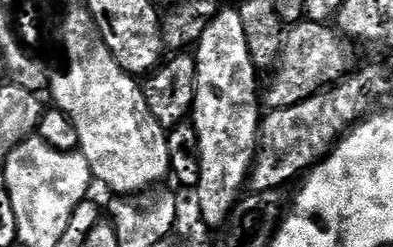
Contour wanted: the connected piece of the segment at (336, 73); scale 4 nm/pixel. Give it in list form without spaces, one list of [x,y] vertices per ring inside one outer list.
[[[307,19],[297,21],[285,32],[284,46],[280,48],[280,60],[276,62],[271,74],[272,82],[266,87],[263,86],[263,108],[271,111],[294,107],[294,103],[302,103],[310,99],[310,95],[344,80],[354,69],[351,47],[353,48],[331,24]]]

